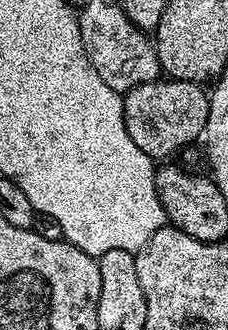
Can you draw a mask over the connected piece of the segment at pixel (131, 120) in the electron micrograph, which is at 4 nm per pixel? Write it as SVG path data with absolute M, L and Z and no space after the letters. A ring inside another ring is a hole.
M159 80L140 84L136 88L125 91L124 120L128 128L128 136L132 136L132 144L140 148L155 160L170 160L177 150L190 146L206 133L208 112L210 111L209 93L197 82L176 82Z

